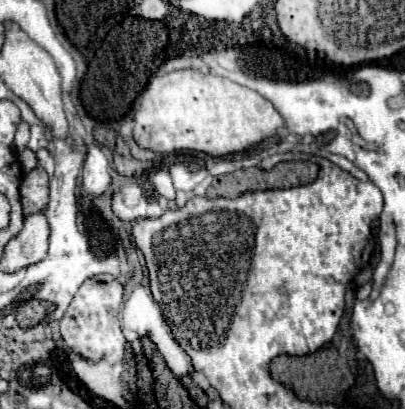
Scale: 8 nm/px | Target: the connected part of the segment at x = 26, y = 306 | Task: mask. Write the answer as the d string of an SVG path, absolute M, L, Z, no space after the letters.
M29 299L19 305L17 323L19 323L19 327L33 327L33 325L41 323L41 319L51 311L53 311L51 303L39 301L39 299Z

